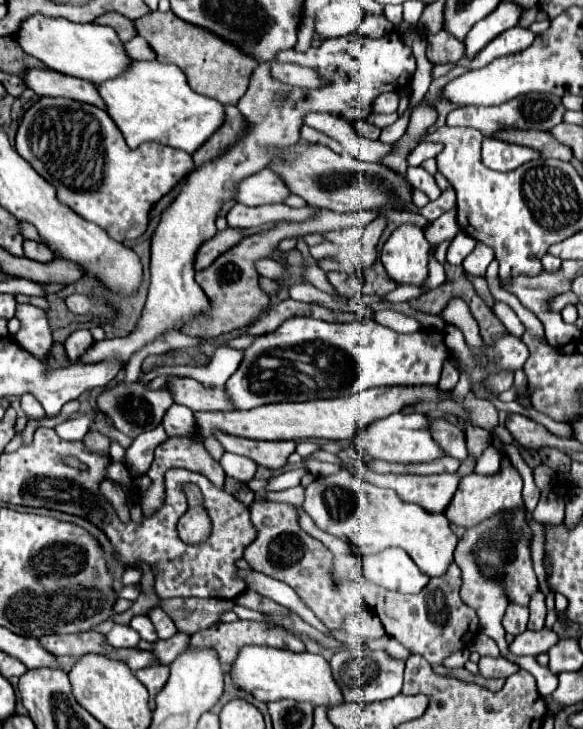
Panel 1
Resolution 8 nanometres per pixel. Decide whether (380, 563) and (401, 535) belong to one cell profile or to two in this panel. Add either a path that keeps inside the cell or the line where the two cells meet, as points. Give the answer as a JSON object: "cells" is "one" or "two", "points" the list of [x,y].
{"cells":"two","points":[[361,558],[366,555],[381,553],[388,547],[397,547],[403,549],[412,558],[412,561],[416,563],[417,568],[431,578]]}

